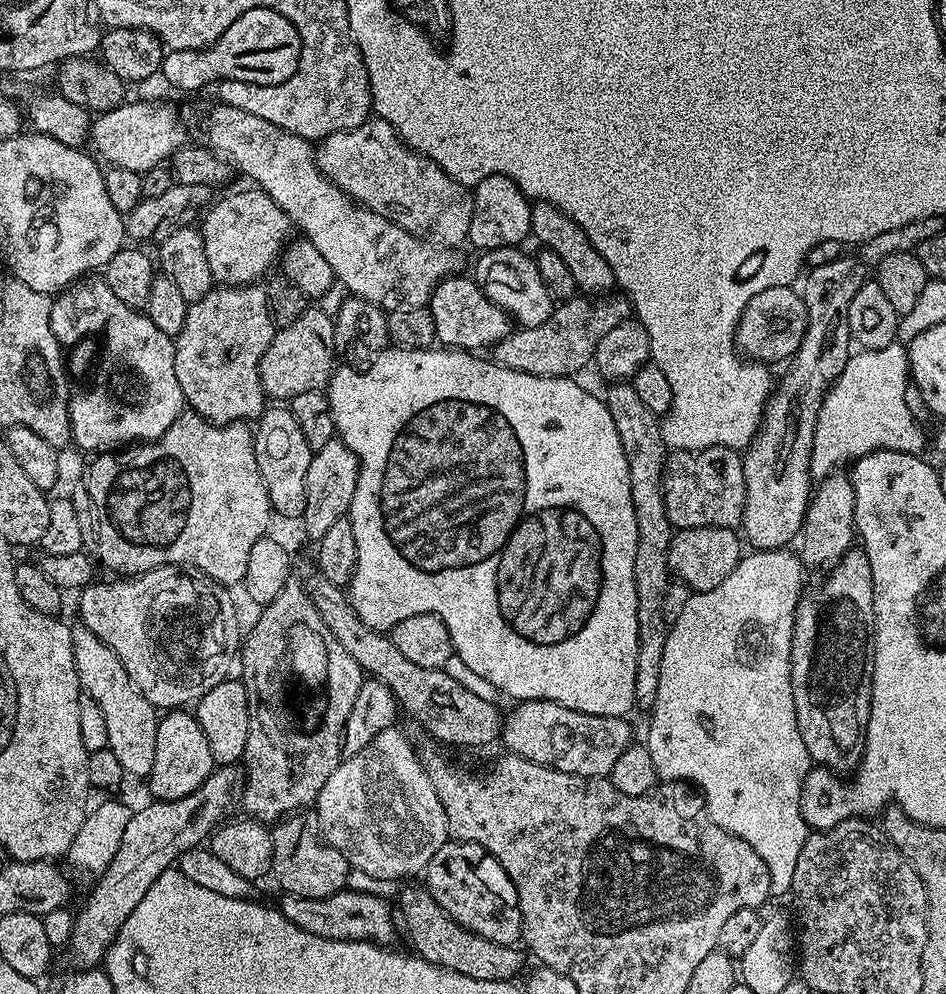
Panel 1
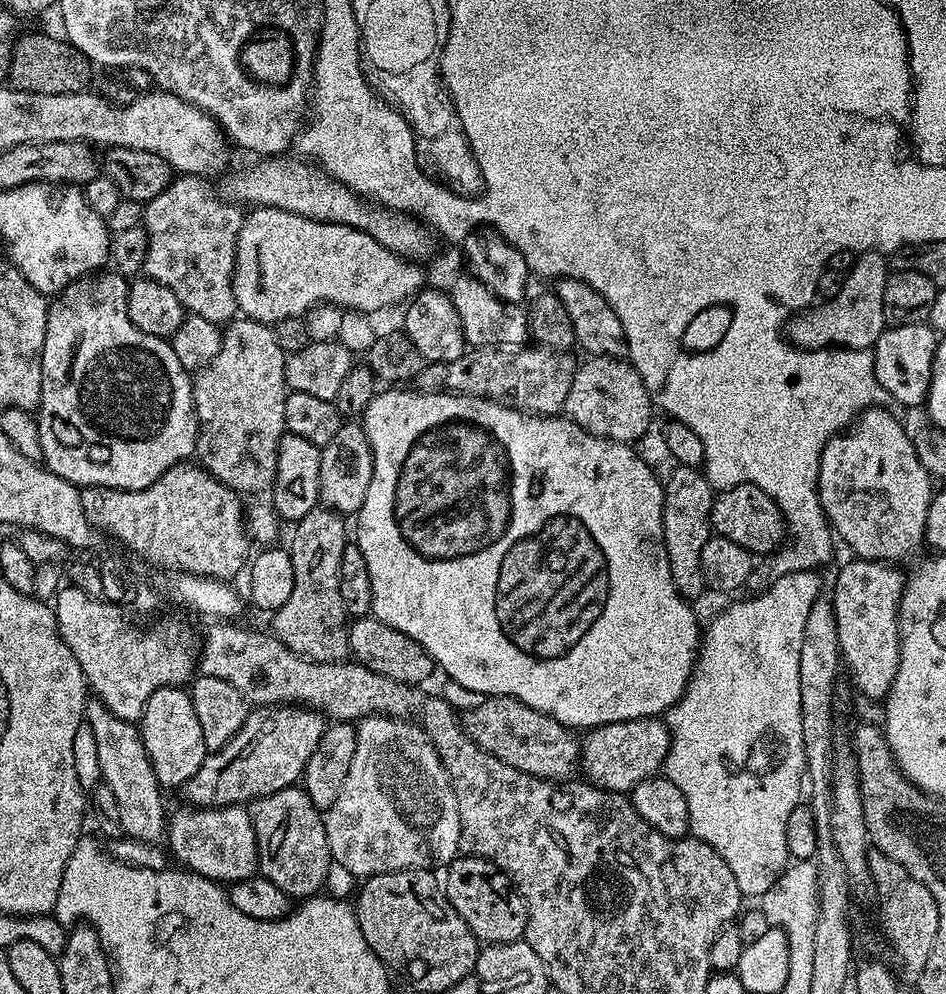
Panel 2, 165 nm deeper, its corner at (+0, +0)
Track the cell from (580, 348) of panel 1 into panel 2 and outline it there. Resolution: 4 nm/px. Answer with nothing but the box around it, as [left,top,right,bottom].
[414,346,578,416]

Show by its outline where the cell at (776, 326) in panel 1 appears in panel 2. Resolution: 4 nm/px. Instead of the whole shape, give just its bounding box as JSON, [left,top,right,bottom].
[786,252,890,350]

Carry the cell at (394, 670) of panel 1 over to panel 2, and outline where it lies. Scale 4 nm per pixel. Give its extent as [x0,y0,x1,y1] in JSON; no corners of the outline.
[463,696,580,782]

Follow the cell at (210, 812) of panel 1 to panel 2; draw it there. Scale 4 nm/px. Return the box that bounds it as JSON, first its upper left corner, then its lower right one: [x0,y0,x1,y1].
[182,704,326,808]

